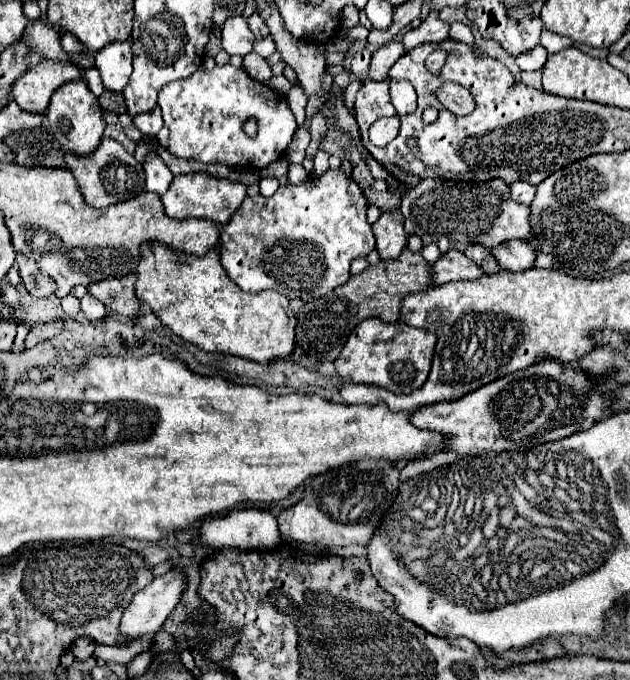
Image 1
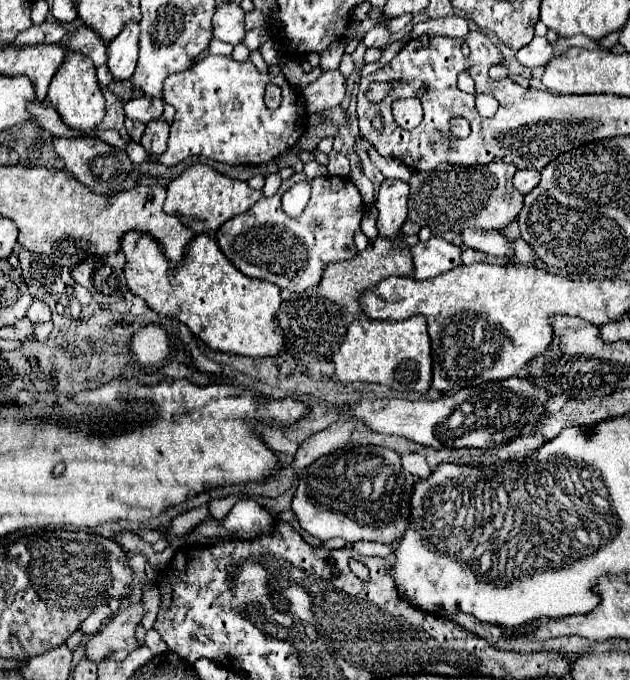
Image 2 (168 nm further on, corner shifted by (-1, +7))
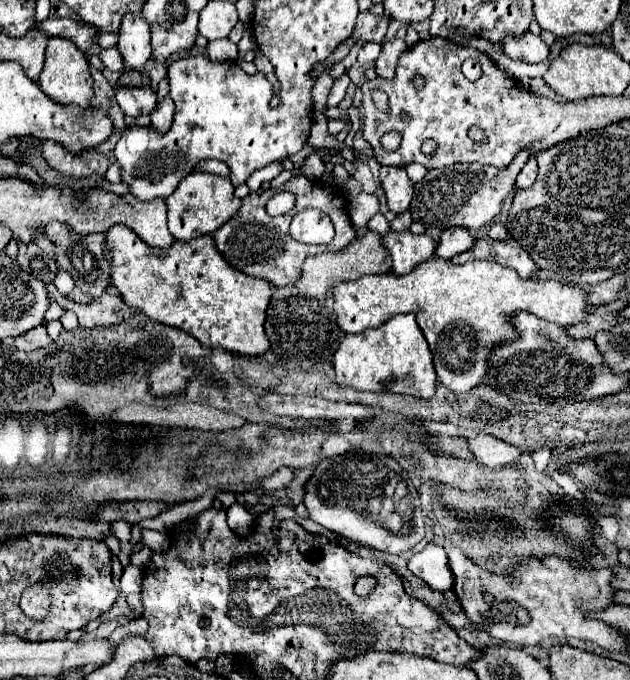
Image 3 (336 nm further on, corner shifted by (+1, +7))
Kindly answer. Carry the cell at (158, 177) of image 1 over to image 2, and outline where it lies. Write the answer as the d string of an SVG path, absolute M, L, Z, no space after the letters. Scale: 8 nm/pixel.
M164 118L152 120L146 124L146 132L144 132L140 144L144 148L148 148L148 152L152 152L152 156L160 156L166 150L168 130L170 130L170 124Z

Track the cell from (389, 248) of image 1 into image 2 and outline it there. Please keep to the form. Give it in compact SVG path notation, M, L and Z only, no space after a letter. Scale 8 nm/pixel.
M386 178L380 184L376 196L378 208L378 230L384 238L394 238L400 232L406 216L408 216L408 190L410 184L394 178Z

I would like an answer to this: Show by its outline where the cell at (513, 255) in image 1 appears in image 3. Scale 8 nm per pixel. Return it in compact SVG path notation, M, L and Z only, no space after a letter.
M448 228L438 240L436 256L444 260L452 260L456 254L462 254L468 248L472 248L474 242L476 242L474 236L466 228Z

